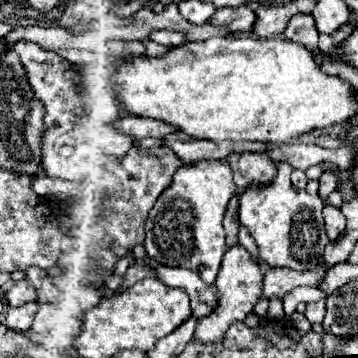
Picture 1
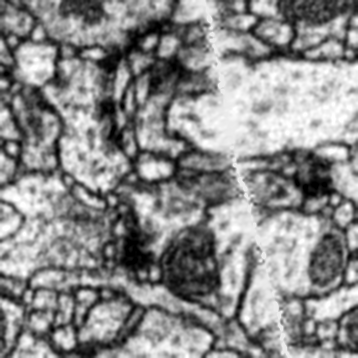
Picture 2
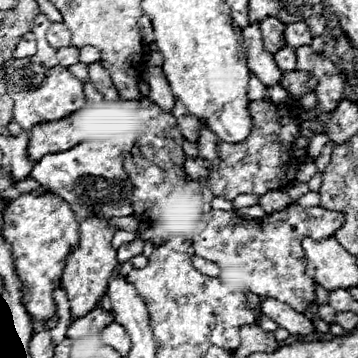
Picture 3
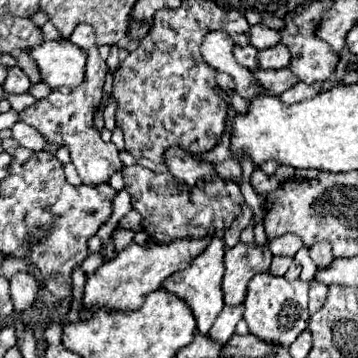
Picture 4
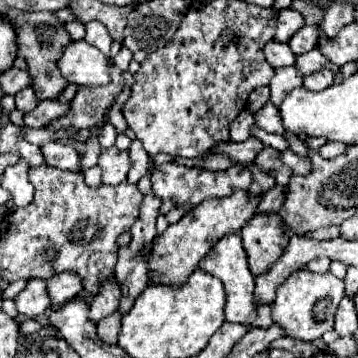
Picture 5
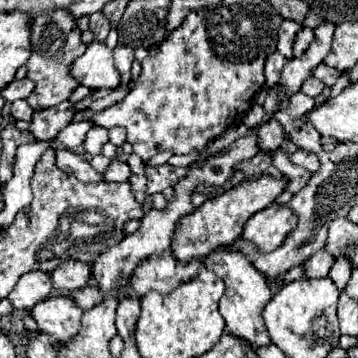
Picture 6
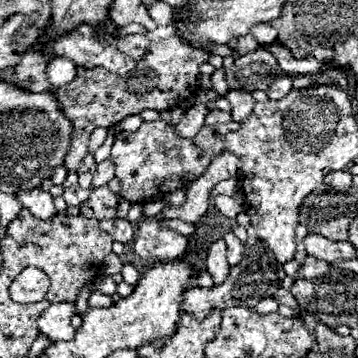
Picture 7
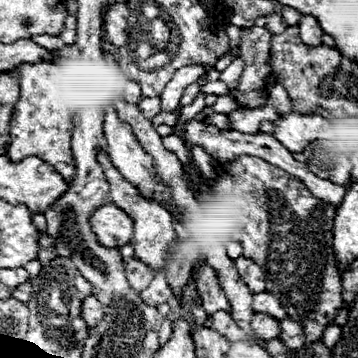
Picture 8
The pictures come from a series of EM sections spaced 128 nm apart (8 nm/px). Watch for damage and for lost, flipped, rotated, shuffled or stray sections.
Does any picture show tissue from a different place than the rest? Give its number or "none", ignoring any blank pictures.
7

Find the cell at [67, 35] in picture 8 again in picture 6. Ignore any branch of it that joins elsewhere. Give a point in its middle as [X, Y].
[56, 317]

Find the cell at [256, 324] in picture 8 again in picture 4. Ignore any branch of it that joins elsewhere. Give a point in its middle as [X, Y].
[275, 59]

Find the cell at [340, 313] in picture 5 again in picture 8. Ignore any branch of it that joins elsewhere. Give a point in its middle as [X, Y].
[2, 282]

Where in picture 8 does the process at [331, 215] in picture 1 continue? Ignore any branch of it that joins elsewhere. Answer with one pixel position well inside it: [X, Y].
[92, 312]

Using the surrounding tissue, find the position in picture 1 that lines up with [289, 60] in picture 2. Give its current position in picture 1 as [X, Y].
[263, 44]

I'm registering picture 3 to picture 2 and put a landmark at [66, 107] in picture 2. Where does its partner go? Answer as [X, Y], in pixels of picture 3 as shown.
[293, 262]

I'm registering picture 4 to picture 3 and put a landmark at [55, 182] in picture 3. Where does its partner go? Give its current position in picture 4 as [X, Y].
[192, 309]

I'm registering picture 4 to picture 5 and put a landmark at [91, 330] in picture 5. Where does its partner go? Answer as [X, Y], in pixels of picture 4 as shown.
[55, 336]

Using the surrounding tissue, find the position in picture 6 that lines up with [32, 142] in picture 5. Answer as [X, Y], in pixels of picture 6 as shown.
[26, 140]

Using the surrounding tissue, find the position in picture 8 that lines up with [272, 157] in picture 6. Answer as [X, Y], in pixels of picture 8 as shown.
[177, 245]

